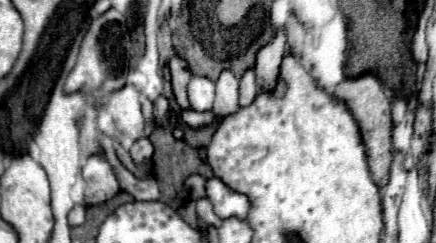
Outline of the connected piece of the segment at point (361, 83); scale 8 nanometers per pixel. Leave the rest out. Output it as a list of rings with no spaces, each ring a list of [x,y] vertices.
[[[364,74],[360,78],[344,80],[342,84],[338,84],[338,88],[334,90],[334,98],[344,102],[352,112],[360,128],[362,142],[366,146],[370,174],[378,186],[384,186],[388,182],[388,172],[392,164],[392,114],[390,114],[390,100],[386,98],[384,84],[376,76]]]

